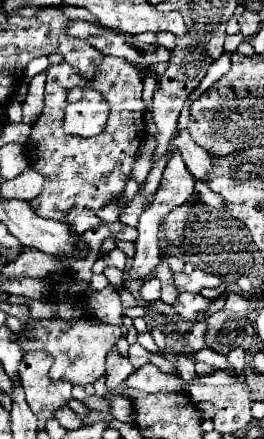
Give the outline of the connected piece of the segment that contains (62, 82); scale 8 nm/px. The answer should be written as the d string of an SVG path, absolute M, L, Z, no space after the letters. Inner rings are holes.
M104 55L98 71L92 79L80 75L66 61L60 65L48 67L46 81L46 99L44 111L38 121L32 125L26 151L30 157L32 169L36 169L46 181L38 197L30 201L30 207L46 219L56 219L72 225L72 229L82 235L86 229L100 225L96 211L102 209L110 199L120 195L126 187L126 181L132 175L134 157L138 153L140 141L144 137L144 101L142 101L142 77L134 65L126 59ZM74 85L94 87L104 93L104 99L110 103L110 119L98 137L80 139L64 135L64 101L68 89Z

